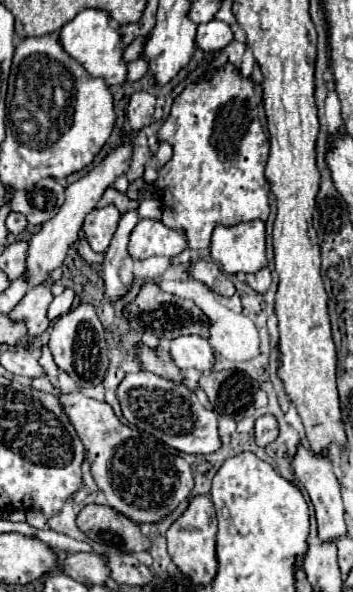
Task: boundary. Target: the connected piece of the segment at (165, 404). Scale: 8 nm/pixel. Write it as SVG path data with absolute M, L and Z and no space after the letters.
M149 371L129 373L119 385L119 403L125 419L139 431L155 435L159 441L183 453L213 453L221 447L217 431L217 413L211 411L203 399L175 381L157 377Z

